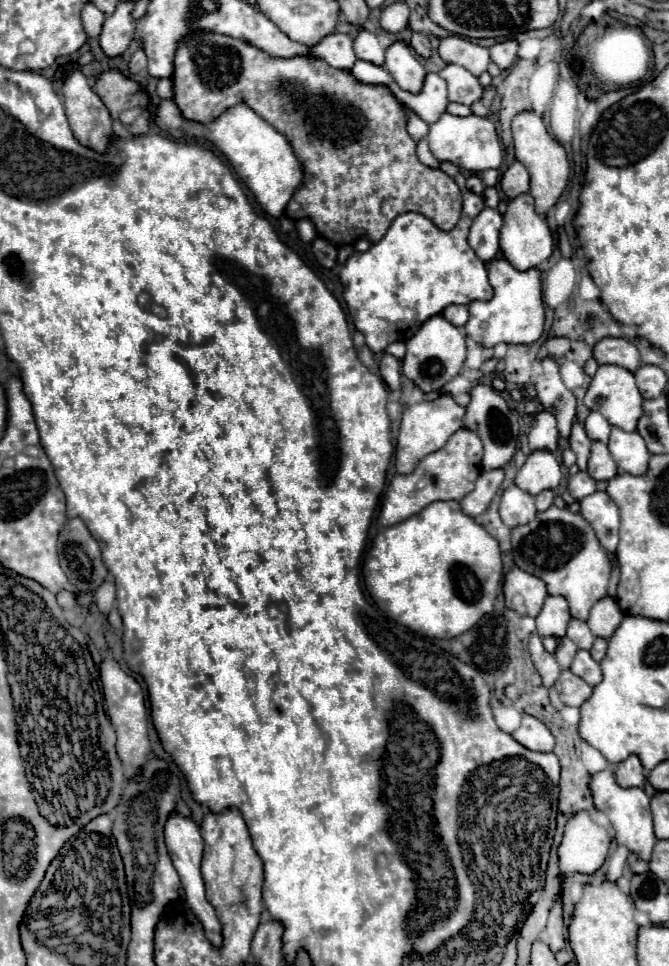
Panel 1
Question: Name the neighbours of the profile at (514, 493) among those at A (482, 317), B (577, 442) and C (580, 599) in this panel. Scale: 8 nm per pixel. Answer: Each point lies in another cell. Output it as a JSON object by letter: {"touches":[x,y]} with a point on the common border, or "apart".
{"A":"apart","B":"apart","C":{"touches":[526,523]}}

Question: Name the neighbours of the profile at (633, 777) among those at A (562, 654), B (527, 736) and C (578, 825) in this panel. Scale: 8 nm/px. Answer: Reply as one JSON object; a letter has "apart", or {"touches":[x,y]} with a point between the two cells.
{"A":"apart","B":"apart","C":"apart"}

